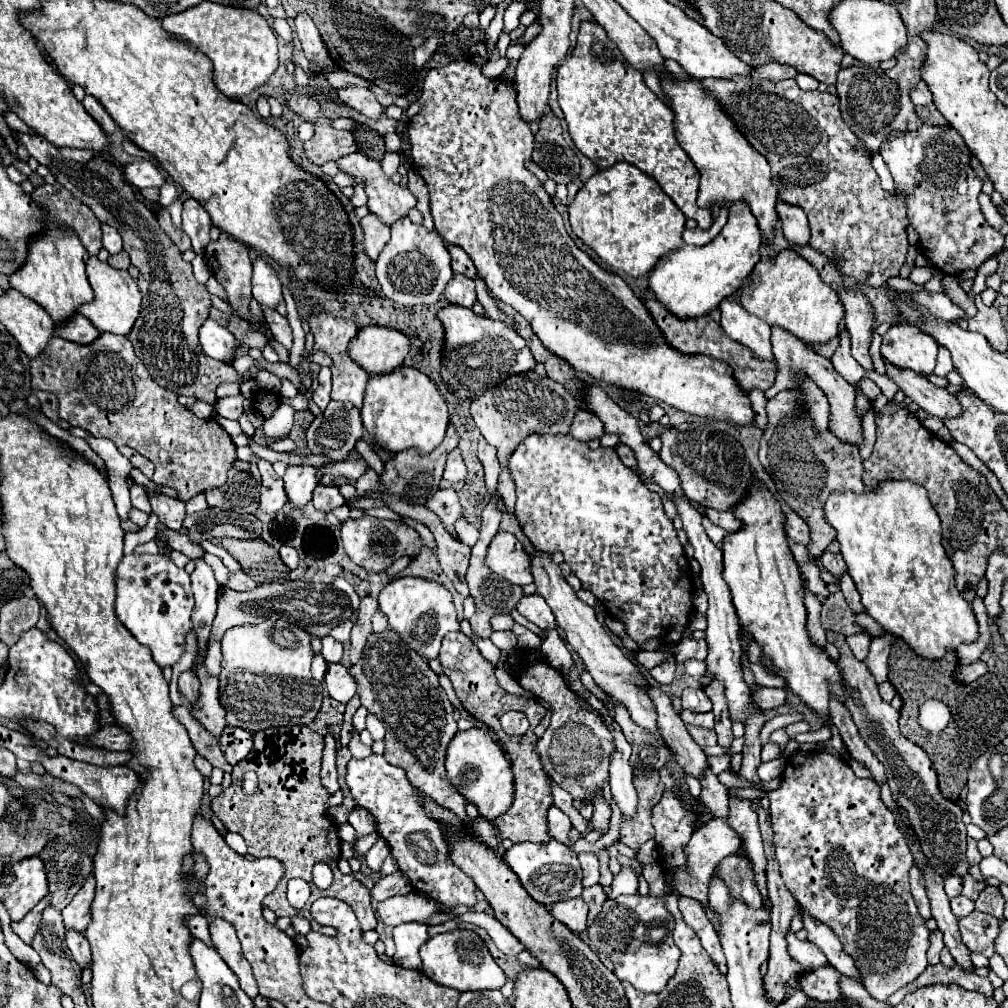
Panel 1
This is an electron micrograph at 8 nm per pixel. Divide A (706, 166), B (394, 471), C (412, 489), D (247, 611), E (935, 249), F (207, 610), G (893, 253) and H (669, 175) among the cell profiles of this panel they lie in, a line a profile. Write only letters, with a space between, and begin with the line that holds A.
A
B C
D
E
F
G
H

